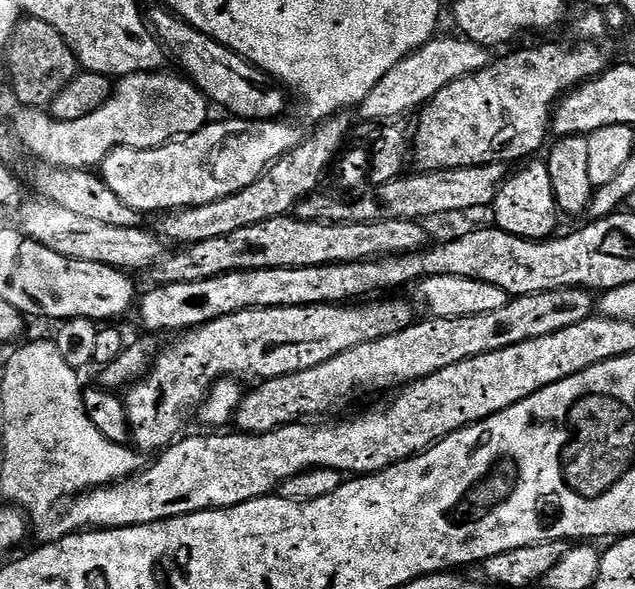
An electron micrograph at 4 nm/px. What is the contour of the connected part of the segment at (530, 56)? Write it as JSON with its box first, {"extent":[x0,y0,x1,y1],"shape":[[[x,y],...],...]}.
{"extent":[414,44,610,171],"shape":[[[575,44],[526,49],[442,87],[419,114],[420,134],[414,137],[417,166],[424,171],[474,167],[508,159],[504,157],[531,158],[536,155],[531,153],[543,150],[544,140],[550,137],[550,126],[544,121],[544,73],[562,73],[562,91],[556,89],[556,101],[550,101],[550,108],[555,110],[565,93],[600,77],[610,65],[603,44]]]}

